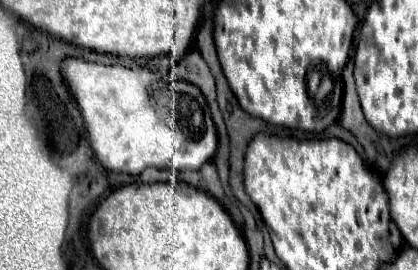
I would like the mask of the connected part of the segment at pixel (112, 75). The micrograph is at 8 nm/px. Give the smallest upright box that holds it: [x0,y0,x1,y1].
[60,59,218,175]

